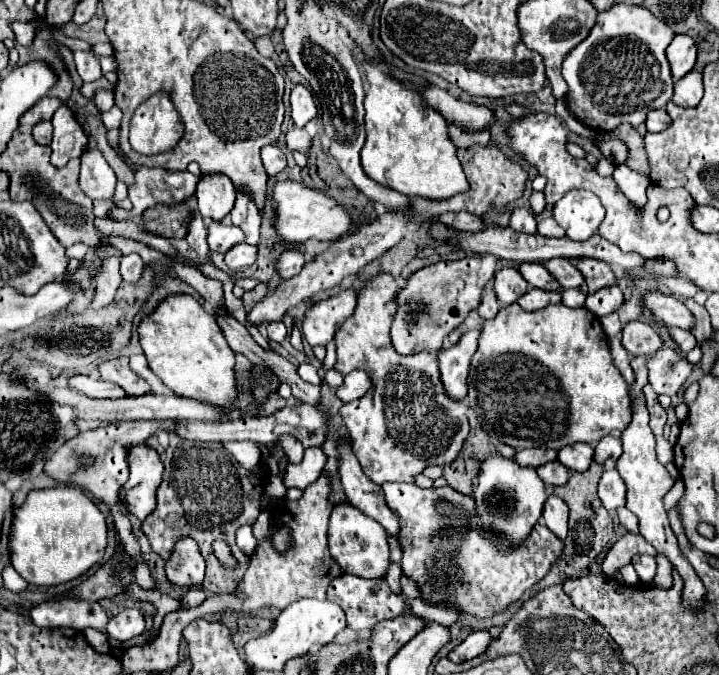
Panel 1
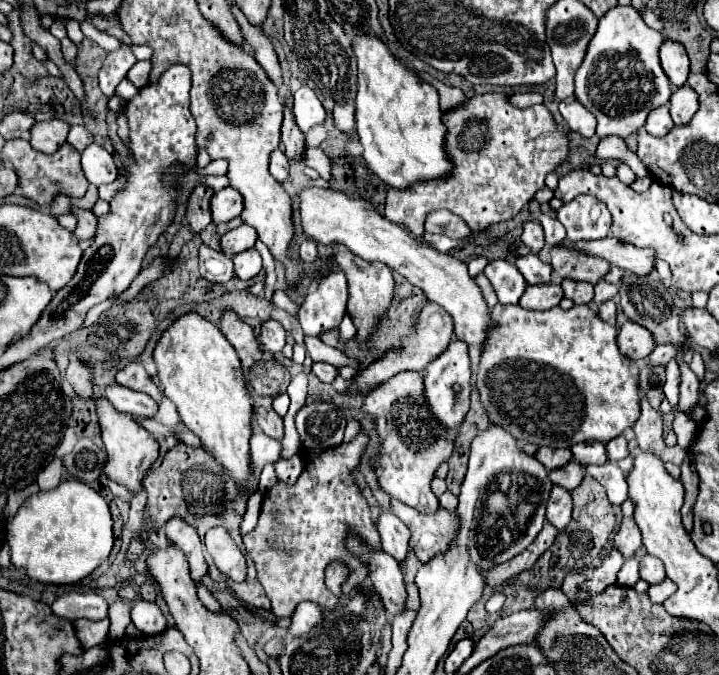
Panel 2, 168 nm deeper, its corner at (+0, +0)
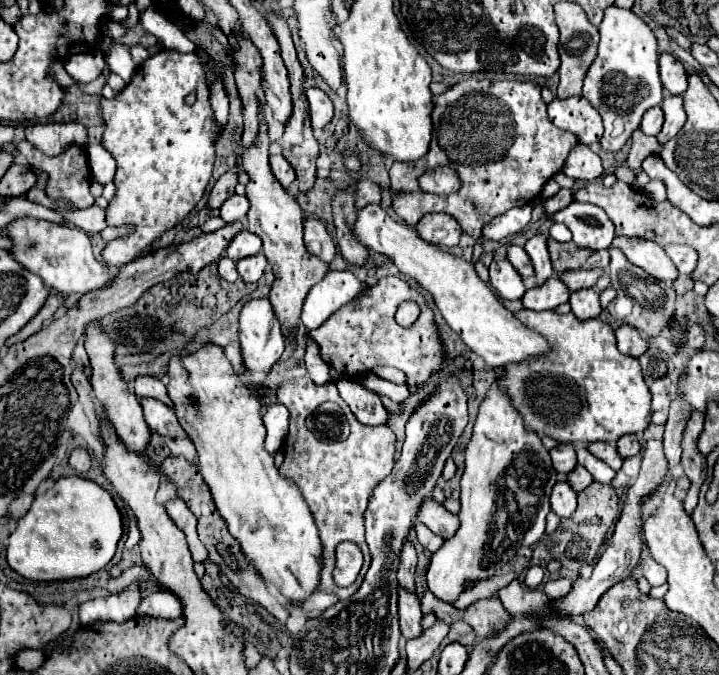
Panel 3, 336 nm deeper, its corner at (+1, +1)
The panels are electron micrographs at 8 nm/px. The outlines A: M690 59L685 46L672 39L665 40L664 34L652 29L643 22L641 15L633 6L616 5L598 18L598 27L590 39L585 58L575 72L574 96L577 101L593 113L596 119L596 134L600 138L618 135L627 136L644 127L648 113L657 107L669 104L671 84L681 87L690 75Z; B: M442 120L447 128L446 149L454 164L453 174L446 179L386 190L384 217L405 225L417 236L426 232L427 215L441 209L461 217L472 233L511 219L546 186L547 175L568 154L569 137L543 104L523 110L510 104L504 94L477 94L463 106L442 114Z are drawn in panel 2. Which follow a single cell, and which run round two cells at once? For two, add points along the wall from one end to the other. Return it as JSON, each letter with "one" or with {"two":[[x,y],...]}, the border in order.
{"A":{"two":[[666,40],[659,50],[659,64],[668,80],[672,83]]},"B":"one"}

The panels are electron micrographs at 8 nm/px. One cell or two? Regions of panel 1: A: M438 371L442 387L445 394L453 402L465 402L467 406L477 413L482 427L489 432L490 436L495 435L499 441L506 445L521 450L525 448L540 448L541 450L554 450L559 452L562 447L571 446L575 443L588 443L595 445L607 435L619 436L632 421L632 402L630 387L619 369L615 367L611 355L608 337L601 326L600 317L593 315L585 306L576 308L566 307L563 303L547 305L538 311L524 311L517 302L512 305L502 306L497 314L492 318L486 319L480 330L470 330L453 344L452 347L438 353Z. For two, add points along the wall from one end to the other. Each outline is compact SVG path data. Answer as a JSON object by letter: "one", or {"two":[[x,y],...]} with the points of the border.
{"A":{"two":[[480,330],[477,346],[472,354],[469,365],[467,393],[463,401]]}}

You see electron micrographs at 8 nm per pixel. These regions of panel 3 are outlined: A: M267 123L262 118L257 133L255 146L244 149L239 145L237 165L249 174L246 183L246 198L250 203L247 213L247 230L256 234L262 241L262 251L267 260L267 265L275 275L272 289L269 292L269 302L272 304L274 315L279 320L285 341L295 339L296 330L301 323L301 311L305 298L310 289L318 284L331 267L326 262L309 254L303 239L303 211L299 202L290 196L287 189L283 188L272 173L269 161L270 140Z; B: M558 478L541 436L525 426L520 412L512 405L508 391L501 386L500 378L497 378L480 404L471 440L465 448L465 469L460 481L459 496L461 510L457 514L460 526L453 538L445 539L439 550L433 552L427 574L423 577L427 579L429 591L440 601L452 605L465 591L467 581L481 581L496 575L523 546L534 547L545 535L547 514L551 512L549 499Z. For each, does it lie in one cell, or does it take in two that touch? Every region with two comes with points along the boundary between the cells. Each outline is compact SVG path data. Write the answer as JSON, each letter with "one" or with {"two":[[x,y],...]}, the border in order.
{"A":"one","B":"one"}

